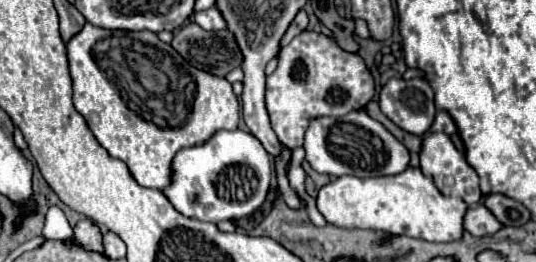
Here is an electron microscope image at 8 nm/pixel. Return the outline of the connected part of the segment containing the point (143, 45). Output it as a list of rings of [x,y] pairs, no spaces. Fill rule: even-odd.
[[[87,22],[87,26],[67,42],[67,56],[69,56],[69,68],[71,68],[71,80],[73,80],[73,104],[75,110],[85,118],[89,130],[97,138],[97,142],[107,150],[111,158],[123,160],[133,178],[147,188],[159,188],[171,184],[171,160],[181,148],[189,146],[201,146],[205,144],[217,130],[235,130],[239,124],[239,102],[233,94],[231,84],[225,78],[207,74],[203,70],[193,68],[187,64],[173,48],[171,44],[165,44],[157,38],[153,32],[125,32],[125,30],[103,30]],[[155,72],[165,72],[161,82],[171,82],[171,86],[163,86],[163,90],[155,94],[147,94],[147,88],[143,86],[145,96],[141,98],[137,92],[133,92],[129,86],[125,86],[125,78],[133,78],[137,84],[141,80],[151,78]]]

